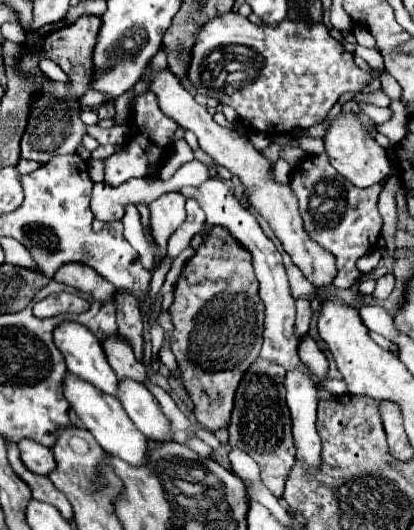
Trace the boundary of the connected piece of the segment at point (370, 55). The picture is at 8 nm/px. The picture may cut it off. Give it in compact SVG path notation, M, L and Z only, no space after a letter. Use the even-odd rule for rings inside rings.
M345 39L342 40L342 44L345 50L363 58L371 68L385 71L384 60L376 48L369 49L359 44L350 44Z

